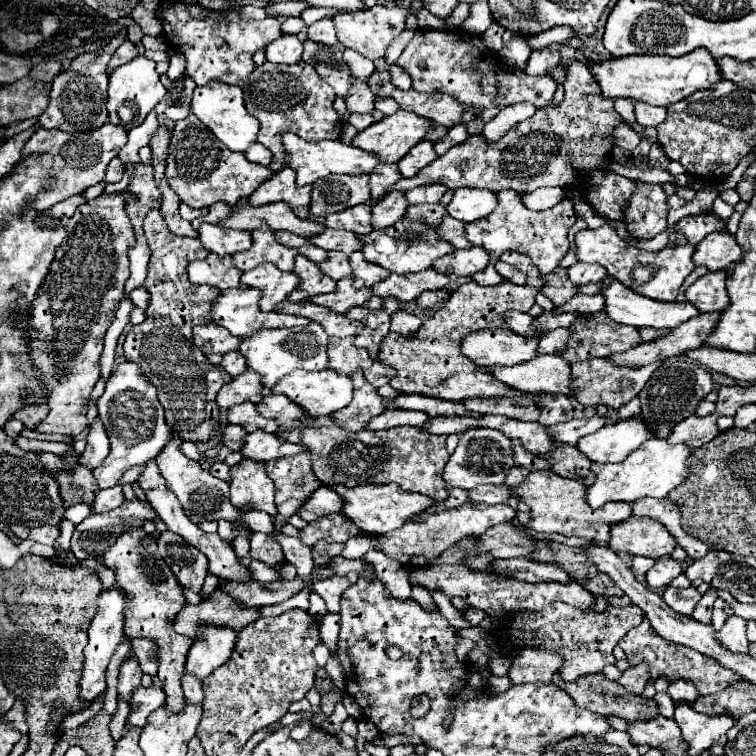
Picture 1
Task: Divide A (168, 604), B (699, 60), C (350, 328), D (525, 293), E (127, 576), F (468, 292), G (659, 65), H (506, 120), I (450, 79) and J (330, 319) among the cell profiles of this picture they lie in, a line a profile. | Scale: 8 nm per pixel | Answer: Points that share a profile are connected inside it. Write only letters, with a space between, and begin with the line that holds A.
A E
B G
C J
D F
H
I

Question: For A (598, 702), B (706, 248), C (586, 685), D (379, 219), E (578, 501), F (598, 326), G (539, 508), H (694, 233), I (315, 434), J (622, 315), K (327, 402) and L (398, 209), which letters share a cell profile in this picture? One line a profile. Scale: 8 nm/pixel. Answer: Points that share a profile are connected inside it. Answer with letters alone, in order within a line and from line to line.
A C
B
D L
E G
F
H
I
J
K

